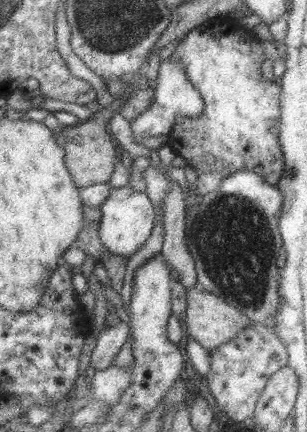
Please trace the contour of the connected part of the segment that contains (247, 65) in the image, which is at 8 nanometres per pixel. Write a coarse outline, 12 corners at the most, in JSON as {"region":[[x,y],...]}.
{"region":[[187,34],[169,58],[203,98],[177,115],[194,193],[237,170],[276,185],[282,89],[263,40]]}

